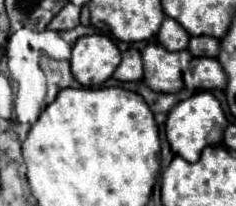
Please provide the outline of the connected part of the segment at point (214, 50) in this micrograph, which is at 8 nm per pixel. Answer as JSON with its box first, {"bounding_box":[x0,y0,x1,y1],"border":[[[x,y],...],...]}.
{"bounding_box":[188,37,220,57],"border":[[[192,37],[190,39],[190,45],[188,45],[188,51],[194,55],[194,57],[218,57],[218,47],[220,47],[220,41],[214,39],[214,37]]]}

